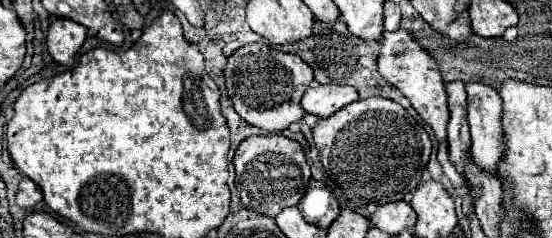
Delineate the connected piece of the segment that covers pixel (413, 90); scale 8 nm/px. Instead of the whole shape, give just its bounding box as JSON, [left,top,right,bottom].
[377,29,449,141]

